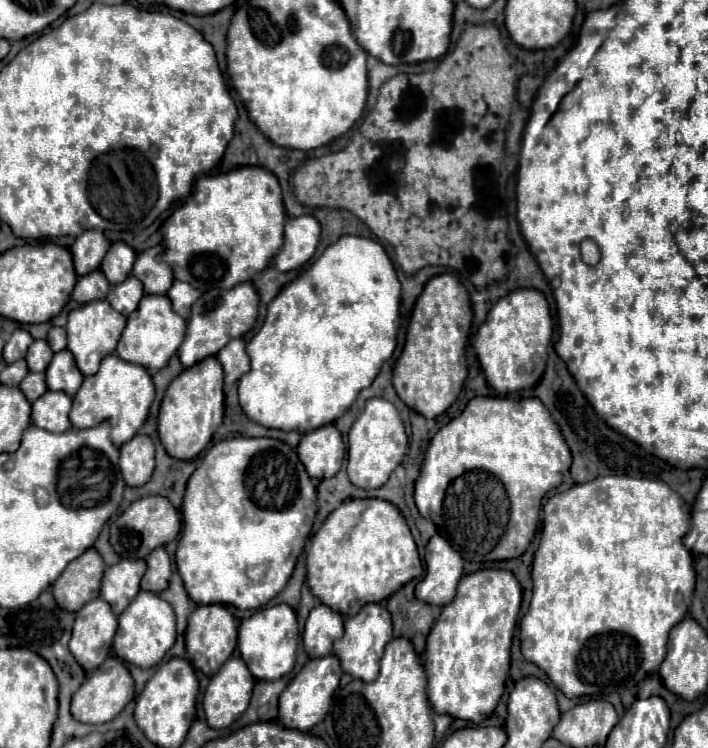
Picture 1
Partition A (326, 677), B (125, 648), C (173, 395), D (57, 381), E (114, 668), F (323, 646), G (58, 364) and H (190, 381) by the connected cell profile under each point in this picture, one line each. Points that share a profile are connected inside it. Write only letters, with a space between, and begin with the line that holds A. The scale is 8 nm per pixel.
A
B
C H
D G
E
F

